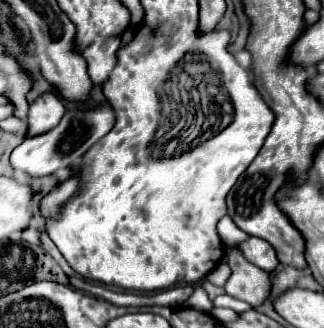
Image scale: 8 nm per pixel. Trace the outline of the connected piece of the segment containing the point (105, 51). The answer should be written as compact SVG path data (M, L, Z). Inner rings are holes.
M99 37L95 41L95 45L89 51L85 51L85 61L89 65L89 77L93 79L95 85L103 85L111 77L111 73L117 65L115 53L119 49L119 43L121 43L119 37L113 37L113 39Z

